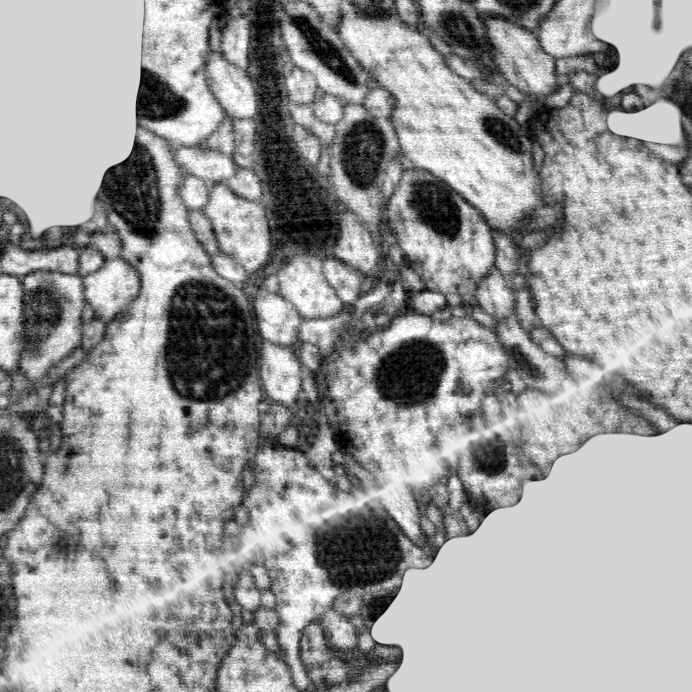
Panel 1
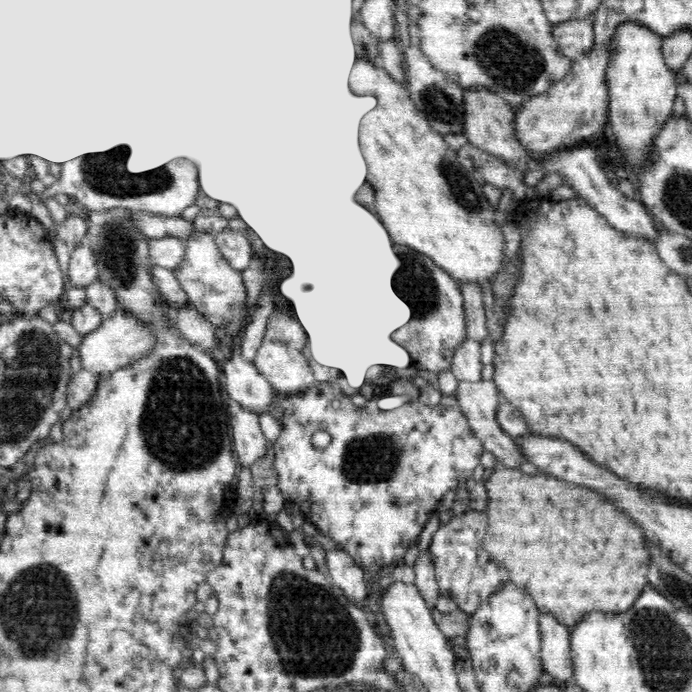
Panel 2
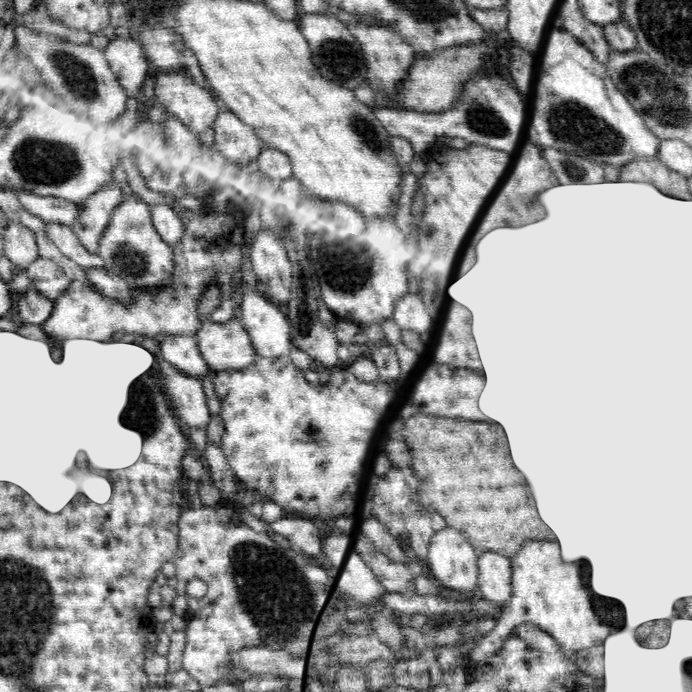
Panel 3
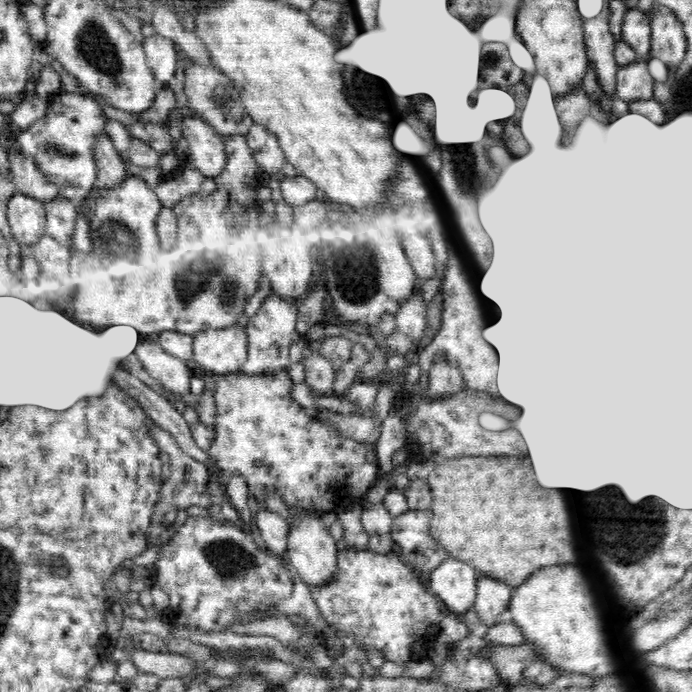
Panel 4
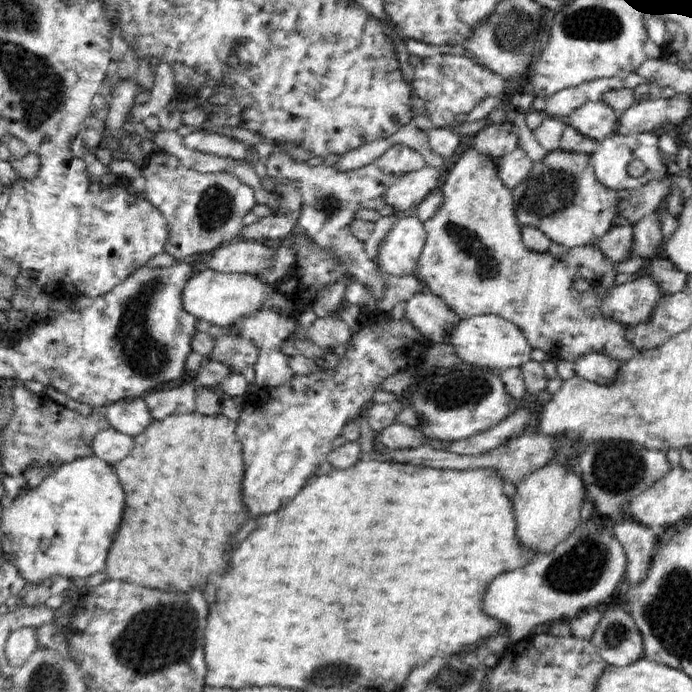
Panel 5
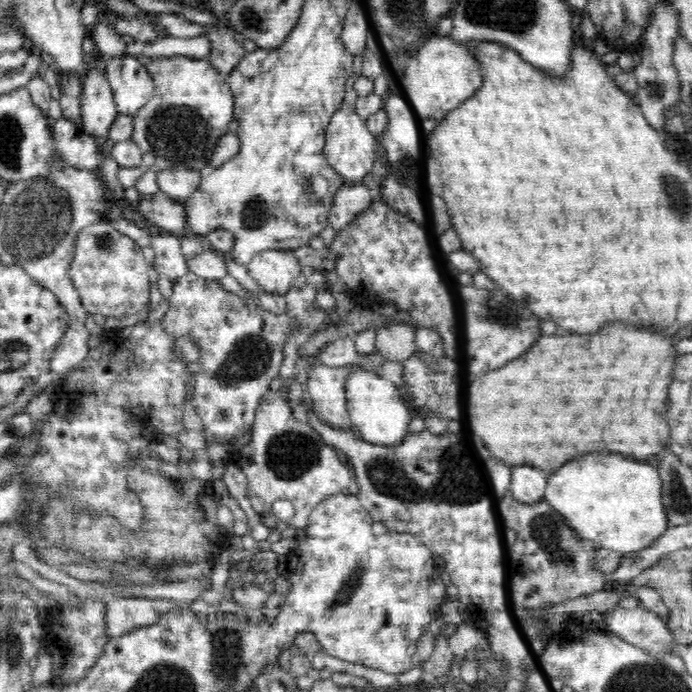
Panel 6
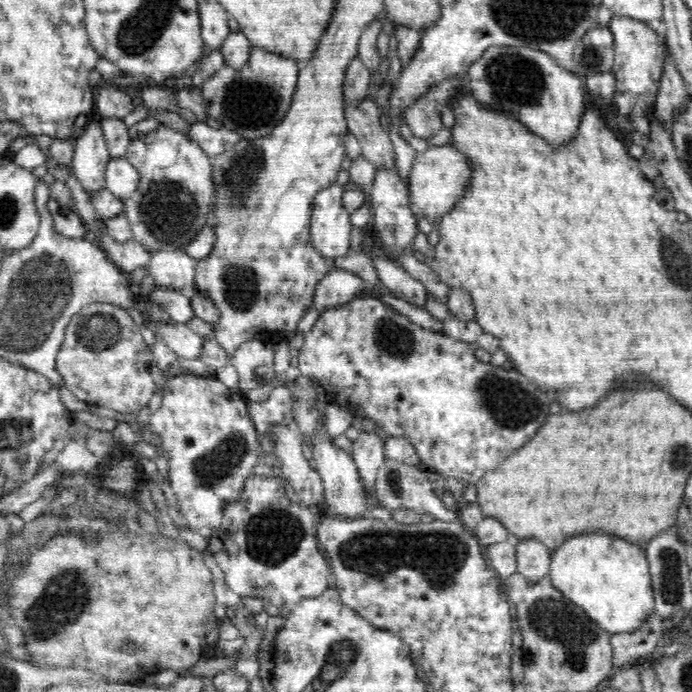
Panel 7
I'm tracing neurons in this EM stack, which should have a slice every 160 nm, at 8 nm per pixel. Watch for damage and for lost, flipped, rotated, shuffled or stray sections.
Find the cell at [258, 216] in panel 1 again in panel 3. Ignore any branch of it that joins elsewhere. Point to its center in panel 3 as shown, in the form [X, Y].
[131, 247]

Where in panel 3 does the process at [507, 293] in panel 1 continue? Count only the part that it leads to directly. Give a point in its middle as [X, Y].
[411, 313]

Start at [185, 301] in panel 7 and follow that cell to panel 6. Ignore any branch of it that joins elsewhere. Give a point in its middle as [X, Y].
[170, 214]

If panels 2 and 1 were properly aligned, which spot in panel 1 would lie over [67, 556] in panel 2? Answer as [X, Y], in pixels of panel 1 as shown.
[96, 494]

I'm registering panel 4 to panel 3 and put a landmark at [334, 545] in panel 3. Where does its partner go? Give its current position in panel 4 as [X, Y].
[309, 558]

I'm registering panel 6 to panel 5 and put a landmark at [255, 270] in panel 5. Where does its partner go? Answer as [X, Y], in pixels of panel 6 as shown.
[349, 398]

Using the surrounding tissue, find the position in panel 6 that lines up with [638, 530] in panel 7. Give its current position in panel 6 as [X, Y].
[633, 439]

